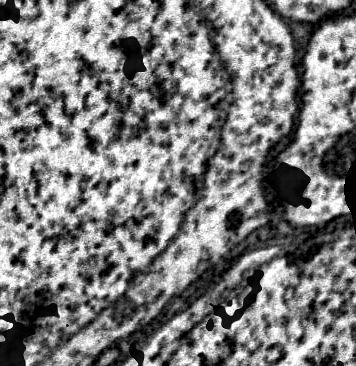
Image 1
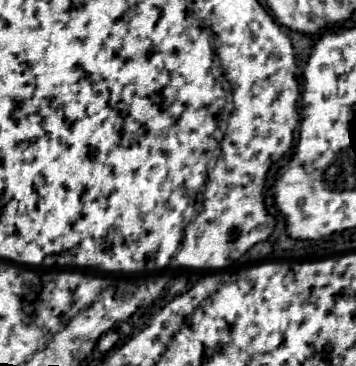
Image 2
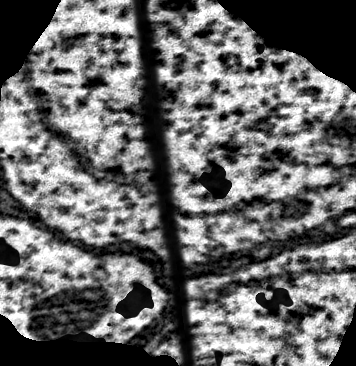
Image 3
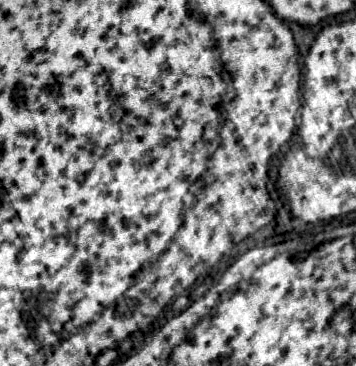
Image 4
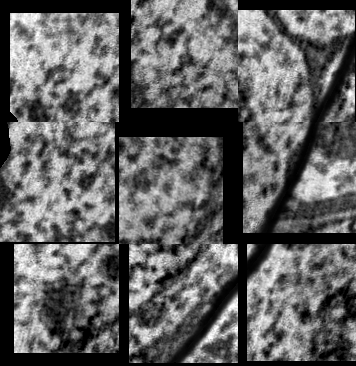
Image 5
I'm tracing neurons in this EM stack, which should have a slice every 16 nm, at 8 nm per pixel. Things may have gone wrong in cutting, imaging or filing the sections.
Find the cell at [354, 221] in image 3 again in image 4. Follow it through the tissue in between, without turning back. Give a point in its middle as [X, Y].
[108, 358]

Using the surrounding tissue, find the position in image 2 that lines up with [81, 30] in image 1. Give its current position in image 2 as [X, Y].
[81, 40]

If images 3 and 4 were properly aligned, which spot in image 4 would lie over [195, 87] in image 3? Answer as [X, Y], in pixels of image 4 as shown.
[74, 160]

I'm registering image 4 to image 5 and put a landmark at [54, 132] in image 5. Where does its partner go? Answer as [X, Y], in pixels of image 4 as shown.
[48, 128]

